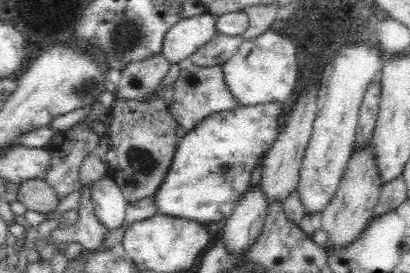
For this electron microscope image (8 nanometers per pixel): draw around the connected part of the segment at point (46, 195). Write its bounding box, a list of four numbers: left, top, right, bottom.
[17,178,60,214]

